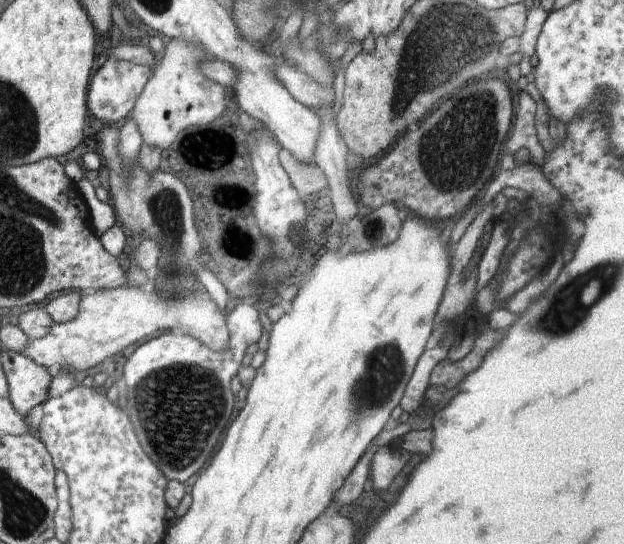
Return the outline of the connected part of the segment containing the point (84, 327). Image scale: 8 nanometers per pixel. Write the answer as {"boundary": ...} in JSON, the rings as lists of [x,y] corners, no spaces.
{"boundary":[[[119,286],[111,289],[97,290],[83,293],[79,302],[79,315],[67,323],[53,323],[48,335],[42,339],[29,339],[28,345],[24,347],[24,354],[28,355],[34,363],[48,369],[52,366],[66,367],[70,373],[80,373],[90,367],[104,362],[108,357],[114,357],[126,347],[134,343],[141,343],[146,339],[154,338],[164,332],[171,332],[180,329],[207,347],[213,350],[227,350],[229,348],[229,330],[227,329],[226,312],[220,311],[218,305],[203,291],[203,295],[184,295],[182,299],[170,299],[162,295],[156,288],[147,290],[146,287]]]}

